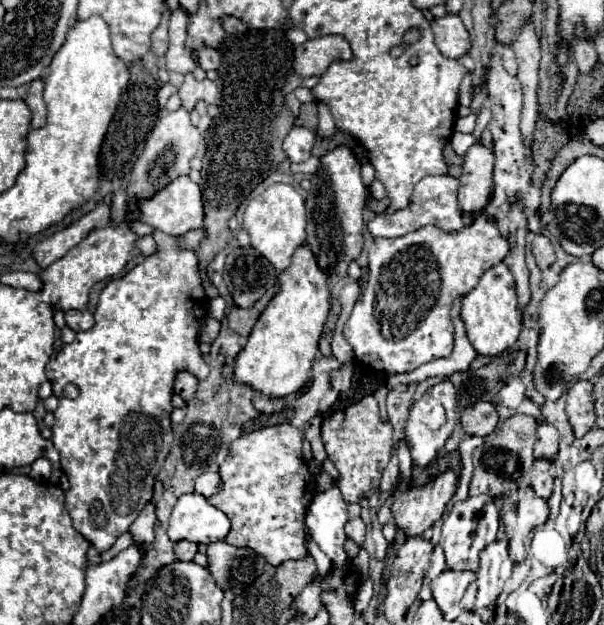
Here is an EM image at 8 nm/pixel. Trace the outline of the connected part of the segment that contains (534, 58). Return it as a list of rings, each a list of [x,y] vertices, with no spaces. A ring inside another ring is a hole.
[[[524,26],[524,30],[516,36],[512,50],[518,58],[518,80],[524,92],[524,108],[522,108],[522,132],[526,144],[532,144],[534,124],[538,120],[538,100],[536,100],[536,86],[538,86],[538,68],[540,68],[540,40],[534,34],[534,26]]]

